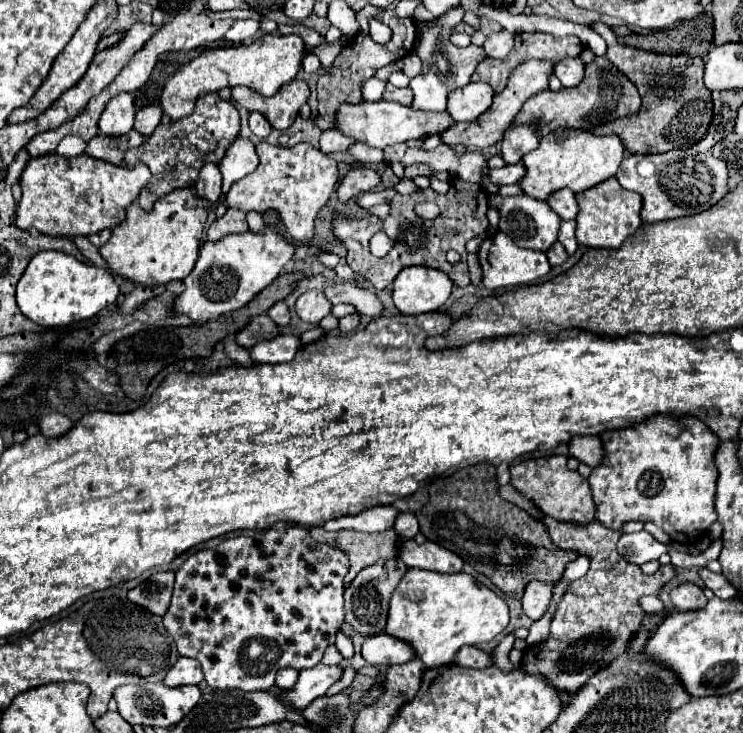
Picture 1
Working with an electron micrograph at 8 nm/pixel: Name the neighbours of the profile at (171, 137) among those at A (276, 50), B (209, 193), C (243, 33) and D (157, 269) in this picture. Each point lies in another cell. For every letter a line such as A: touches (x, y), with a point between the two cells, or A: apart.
A: touches (194, 106)
B: touches (200, 172)
C: apart
D: touches (161, 196)

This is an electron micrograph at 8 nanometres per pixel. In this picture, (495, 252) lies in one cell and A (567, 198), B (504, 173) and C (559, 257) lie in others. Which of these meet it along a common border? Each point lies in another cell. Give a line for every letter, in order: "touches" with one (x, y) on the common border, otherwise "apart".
A: apart
B: apart
C: touches (547, 259)

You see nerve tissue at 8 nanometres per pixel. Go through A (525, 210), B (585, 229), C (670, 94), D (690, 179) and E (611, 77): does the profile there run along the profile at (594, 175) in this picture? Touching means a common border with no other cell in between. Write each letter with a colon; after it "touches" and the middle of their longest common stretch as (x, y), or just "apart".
A: touches (533, 197)
B: touches (596, 184)
C: touches (615, 136)
D: touches (620, 164)
E: touches (569, 128)

